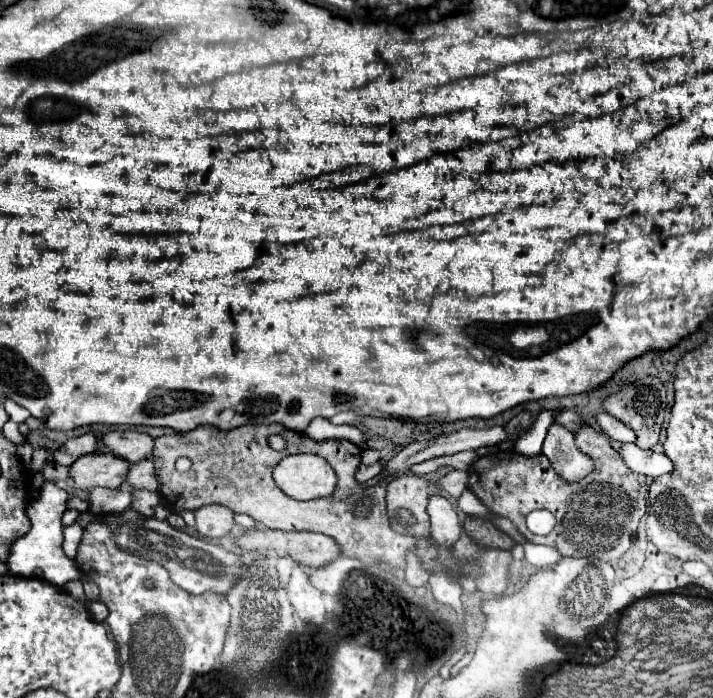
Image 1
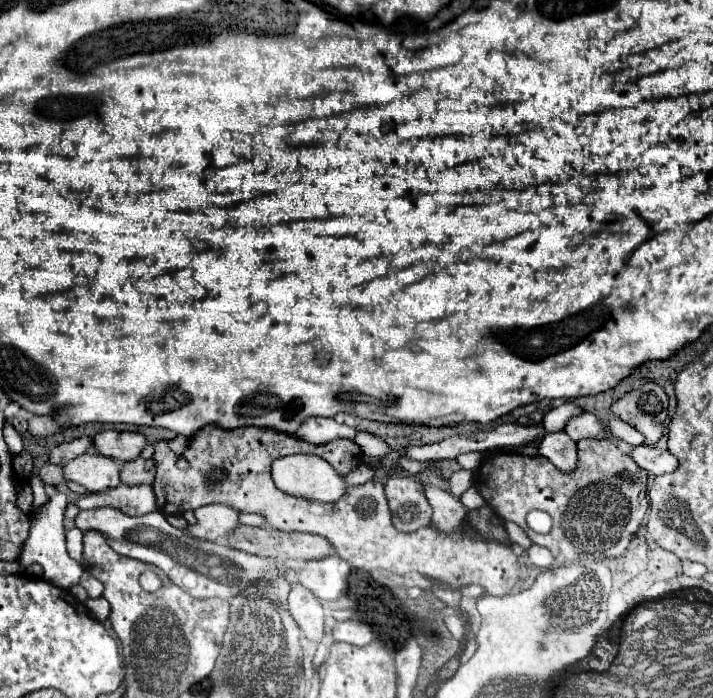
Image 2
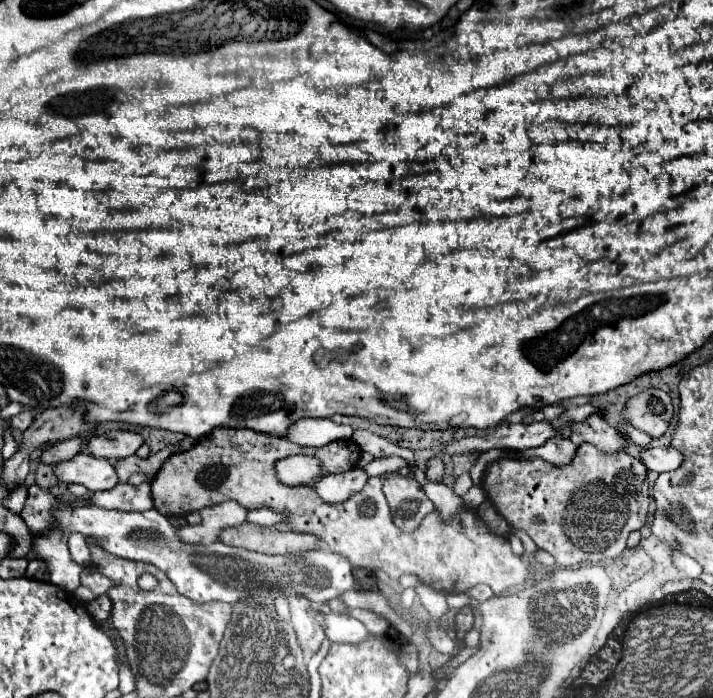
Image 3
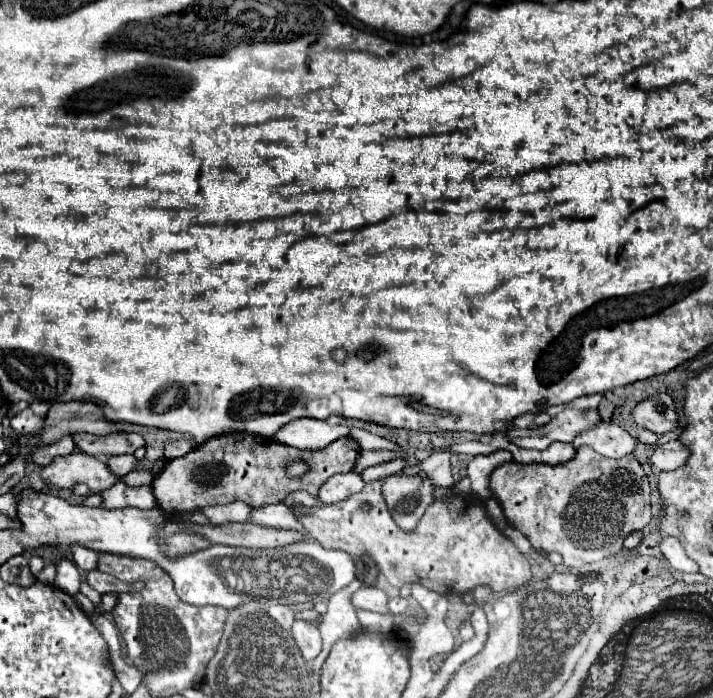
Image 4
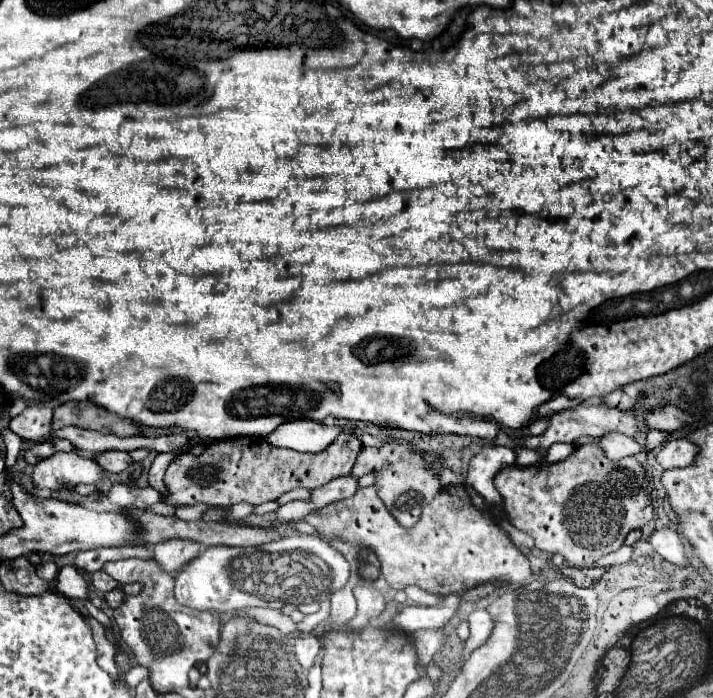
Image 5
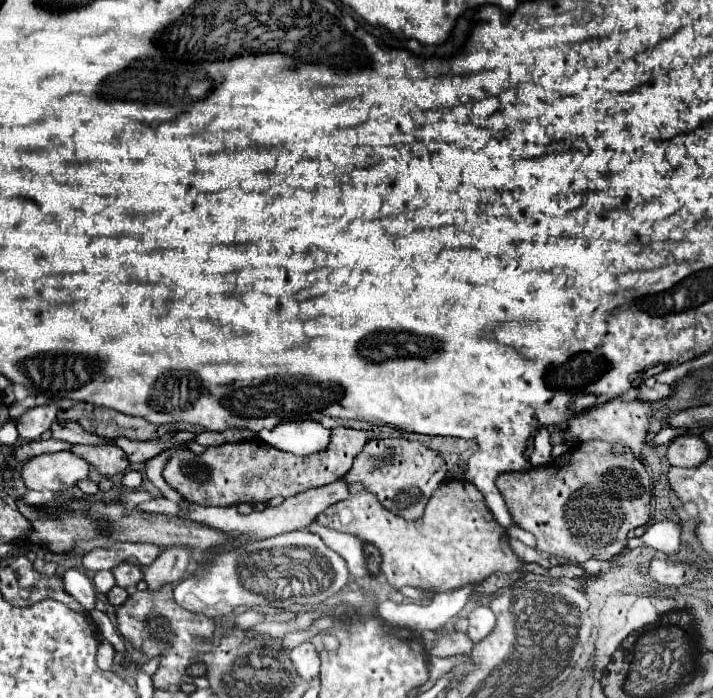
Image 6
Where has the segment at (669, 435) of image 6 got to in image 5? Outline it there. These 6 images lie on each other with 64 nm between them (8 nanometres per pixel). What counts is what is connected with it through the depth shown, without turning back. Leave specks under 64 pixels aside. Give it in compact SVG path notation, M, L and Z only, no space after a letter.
M650 430L648 434L646 434L646 448L648 450L654 450L654 448L658 448L658 446L662 446L664 444L664 440L666 440L666 432L658 432L658 430Z

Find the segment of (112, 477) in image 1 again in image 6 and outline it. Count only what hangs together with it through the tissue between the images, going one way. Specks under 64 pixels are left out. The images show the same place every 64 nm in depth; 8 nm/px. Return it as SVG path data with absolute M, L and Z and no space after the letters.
M54 452L44 456L34 456L22 468L22 478L28 490L52 490L62 492L76 486L80 480L86 480L92 466L72 454L72 452Z

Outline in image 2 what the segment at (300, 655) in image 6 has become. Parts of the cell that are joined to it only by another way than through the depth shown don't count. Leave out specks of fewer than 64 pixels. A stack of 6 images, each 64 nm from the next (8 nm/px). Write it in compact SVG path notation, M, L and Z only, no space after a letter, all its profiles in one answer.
M296 588L290 592L290 614L296 620L296 624L302 628L302 632L306 634L308 640L312 642L320 642L324 636L324 608L320 604L320 600L314 600L314 596L308 592L302 600L304 592L298 592Z

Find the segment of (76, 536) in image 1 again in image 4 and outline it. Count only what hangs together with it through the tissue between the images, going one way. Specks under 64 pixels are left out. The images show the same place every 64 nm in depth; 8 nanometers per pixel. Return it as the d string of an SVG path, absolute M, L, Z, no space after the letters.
M72 544L70 550L72 550L74 562L80 570L94 570L96 568L96 560L98 560L96 552L92 552L92 550L88 550L86 546L80 546L80 544Z

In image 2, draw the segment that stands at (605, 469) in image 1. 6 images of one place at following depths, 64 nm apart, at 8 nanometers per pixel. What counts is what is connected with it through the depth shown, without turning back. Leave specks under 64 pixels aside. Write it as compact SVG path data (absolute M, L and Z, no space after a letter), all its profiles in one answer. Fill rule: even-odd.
M582 438L577 449L580 464L572 474L556 470L544 456L496 452L480 462L472 480L488 506L500 518L516 522L534 544L548 548L558 566L574 560L622 556L648 508L648 474L628 454L620 452L610 438ZM530 510L544 510L552 516L554 526L550 534L542 536L528 530L526 514Z

